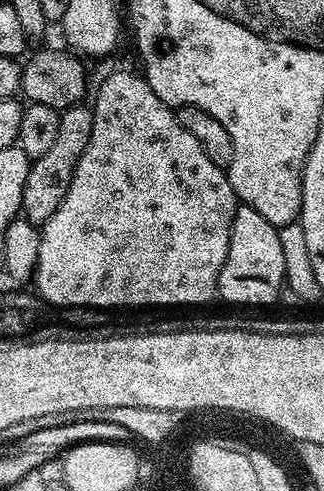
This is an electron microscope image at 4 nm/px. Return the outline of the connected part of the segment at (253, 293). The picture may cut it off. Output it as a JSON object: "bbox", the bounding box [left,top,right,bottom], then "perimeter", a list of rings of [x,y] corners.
{"bbox":[218,206,286,308],"perimeter":[[[240,206],[234,212],[232,218],[232,230],[230,231],[230,245],[228,246],[228,258],[218,275],[219,297],[223,296],[230,304],[247,304],[250,308],[262,308],[265,304],[274,304],[278,295],[286,288],[286,267],[284,266],[284,250],[280,246],[280,234],[268,218],[261,216],[258,211],[245,206]]]}

